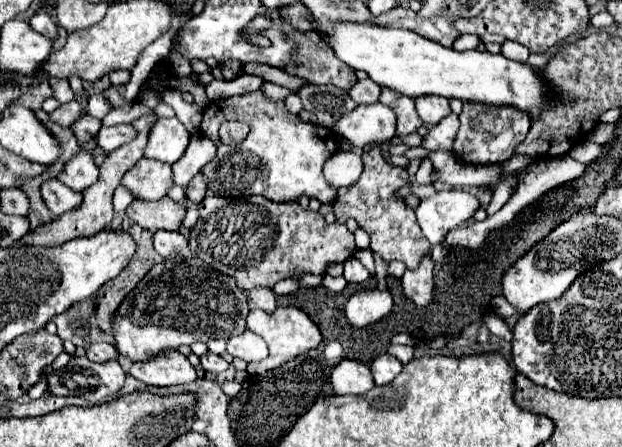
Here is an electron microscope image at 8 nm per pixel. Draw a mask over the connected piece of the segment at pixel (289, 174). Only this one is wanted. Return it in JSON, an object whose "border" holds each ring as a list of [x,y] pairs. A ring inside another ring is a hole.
{"border":[[[253,91],[241,97],[229,97],[211,101],[203,109],[201,129],[211,141],[219,141],[217,129],[221,121],[245,121],[251,131],[239,145],[223,145],[217,157],[207,165],[215,173],[207,177],[209,189],[221,193],[223,197],[247,197],[263,195],[271,201],[289,201],[299,195],[317,197],[321,203],[335,201],[335,189],[331,189],[323,179],[323,161],[331,157],[337,149],[337,135],[319,125],[311,125],[285,109],[283,101],[267,97],[263,91]],[[325,135],[327,135],[327,157],[325,157]]]}

